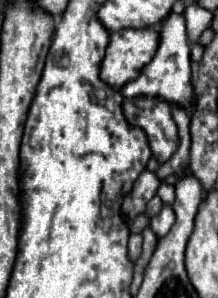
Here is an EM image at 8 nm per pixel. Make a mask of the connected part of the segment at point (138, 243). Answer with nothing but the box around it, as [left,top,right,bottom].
[128,235,142,263]

